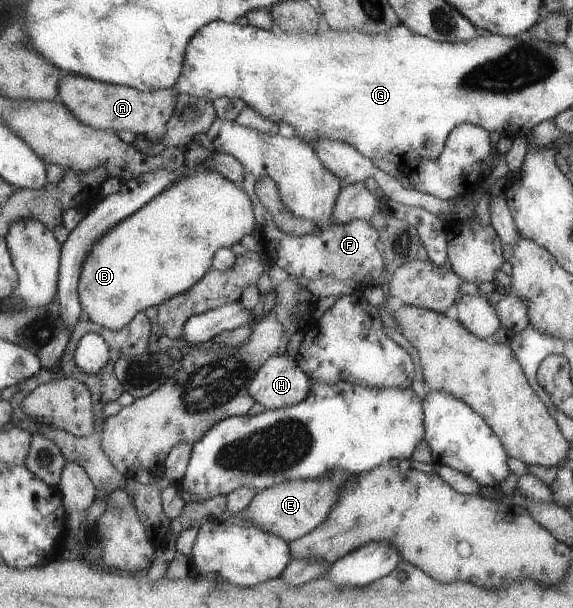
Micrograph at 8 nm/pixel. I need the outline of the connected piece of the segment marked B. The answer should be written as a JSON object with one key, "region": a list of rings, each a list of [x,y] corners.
{"region":[[[192,139],[185,148],[185,161],[189,168],[187,174],[183,174],[183,178],[179,178],[163,193],[157,194],[137,212],[115,224],[105,236],[97,240],[97,244],[87,254],[79,292],[83,313],[90,322],[120,330],[140,311],[158,306],[191,289],[191,286],[206,277],[206,273],[213,267],[214,255],[220,249],[231,249],[243,236],[253,235],[257,223],[254,208],[257,204],[251,202],[250,196],[237,183],[230,182],[217,170],[203,168],[205,160],[209,160],[213,153],[203,148],[199,142]]]}

